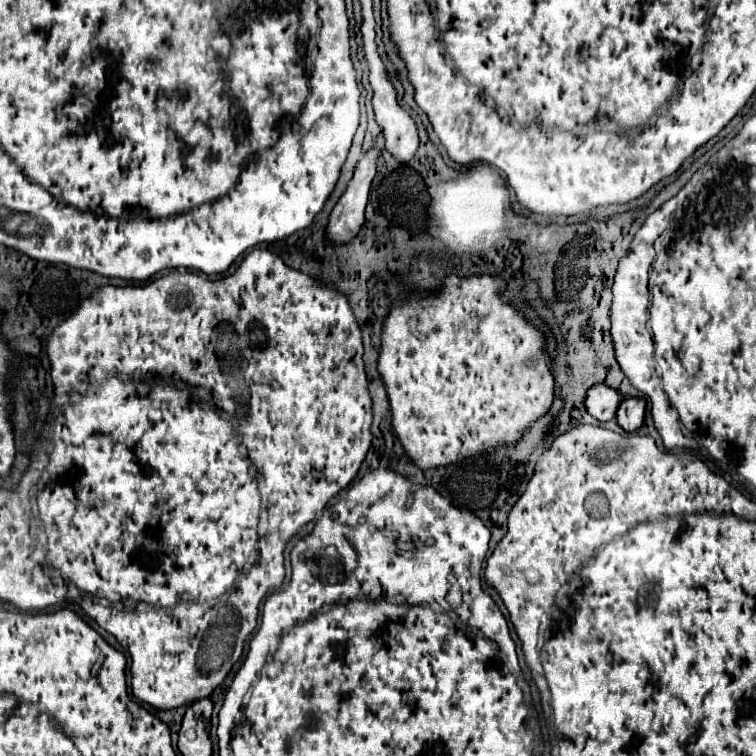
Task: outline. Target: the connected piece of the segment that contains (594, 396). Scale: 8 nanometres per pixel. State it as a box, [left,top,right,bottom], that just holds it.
[584,384,620,422]

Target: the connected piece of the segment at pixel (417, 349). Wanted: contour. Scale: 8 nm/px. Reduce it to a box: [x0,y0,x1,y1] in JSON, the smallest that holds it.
[378,276,554,470]

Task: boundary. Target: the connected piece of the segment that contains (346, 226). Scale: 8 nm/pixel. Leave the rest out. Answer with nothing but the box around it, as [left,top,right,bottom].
[326,148,380,244]

